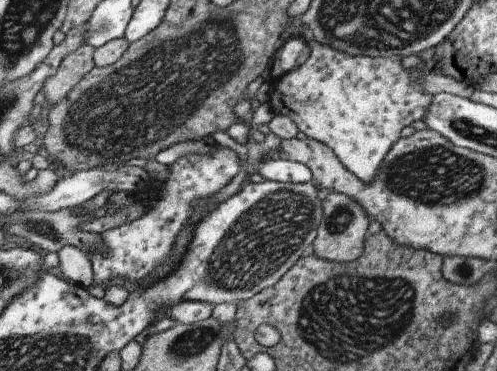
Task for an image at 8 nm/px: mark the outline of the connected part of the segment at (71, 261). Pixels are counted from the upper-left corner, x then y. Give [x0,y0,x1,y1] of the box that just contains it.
[57,246,93,286]

